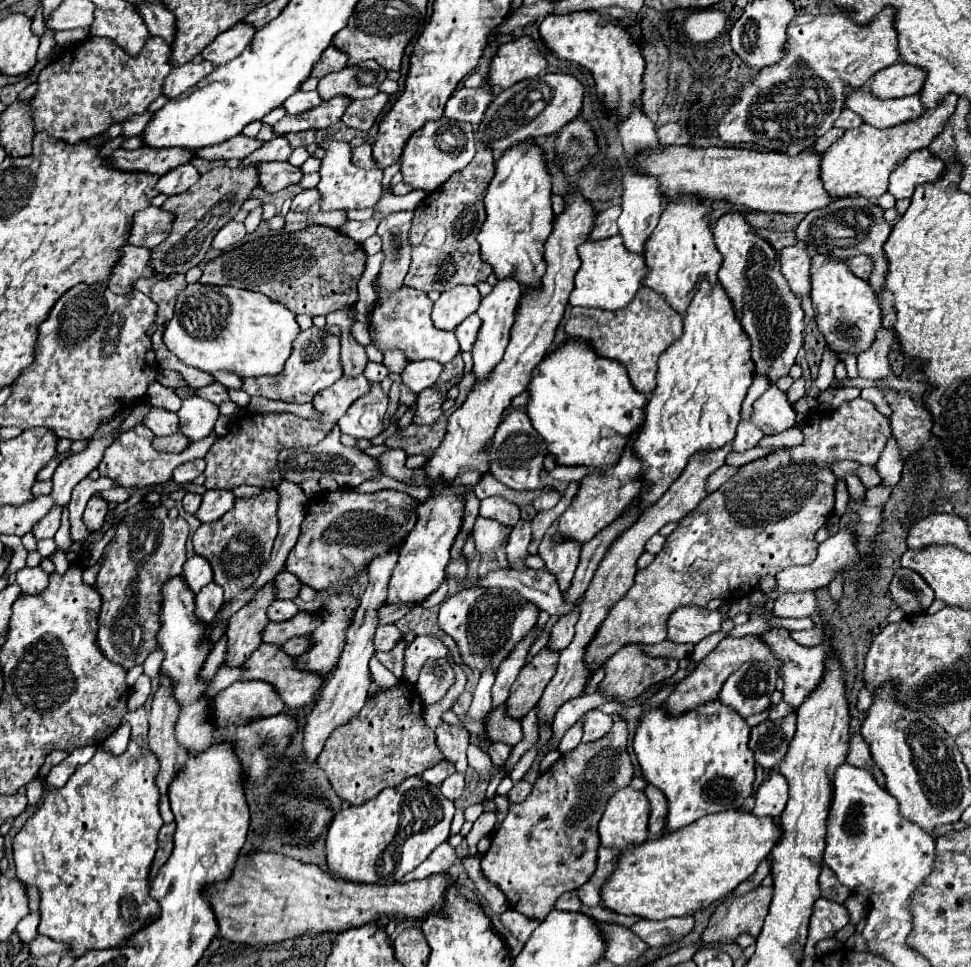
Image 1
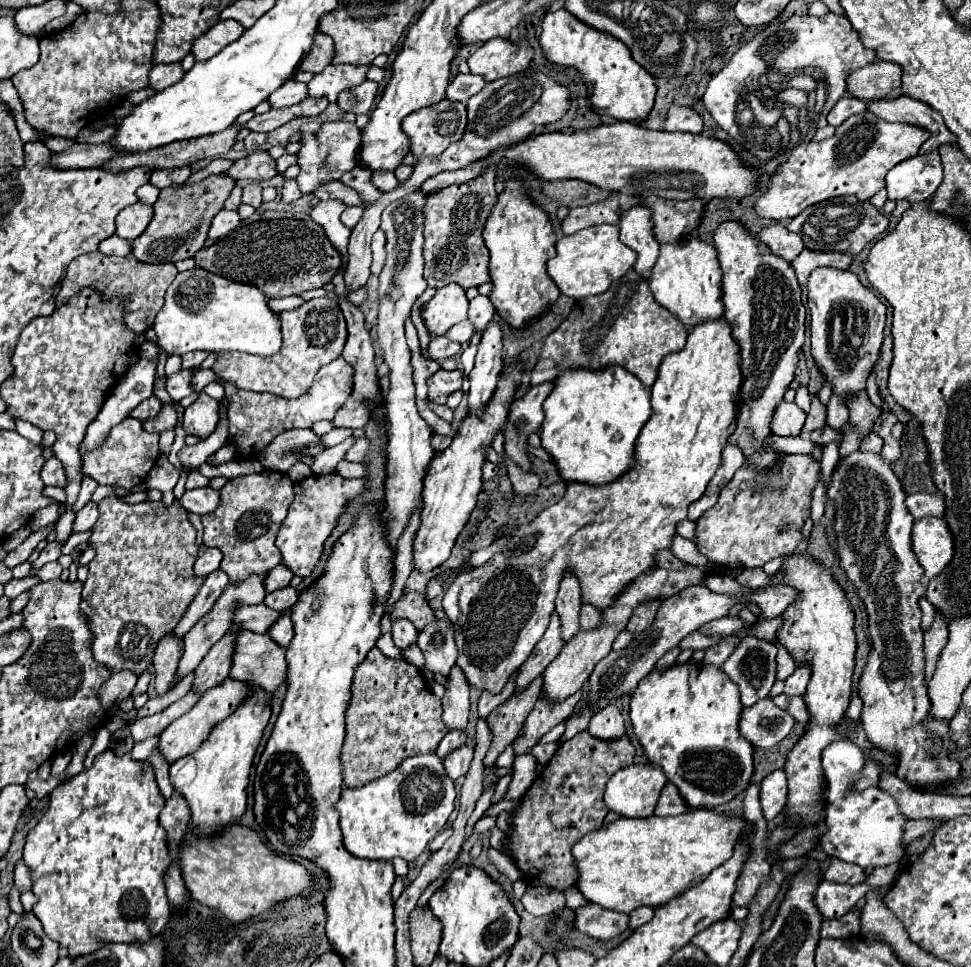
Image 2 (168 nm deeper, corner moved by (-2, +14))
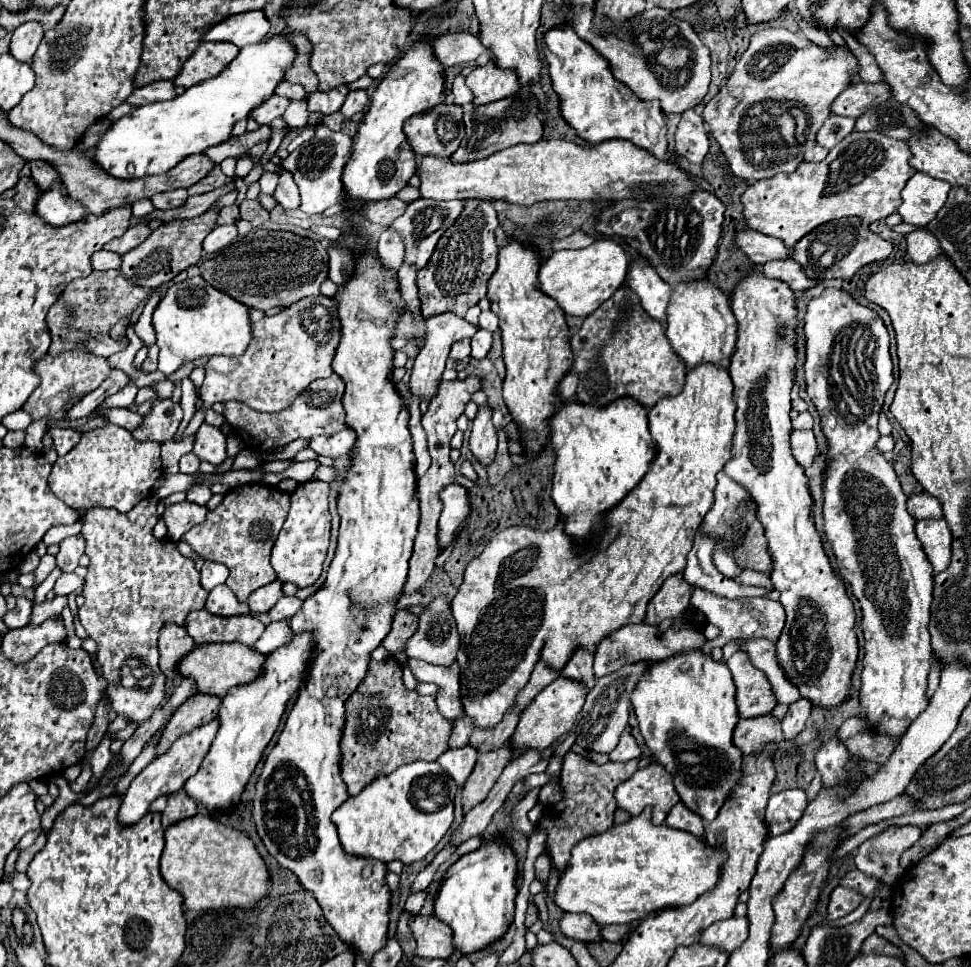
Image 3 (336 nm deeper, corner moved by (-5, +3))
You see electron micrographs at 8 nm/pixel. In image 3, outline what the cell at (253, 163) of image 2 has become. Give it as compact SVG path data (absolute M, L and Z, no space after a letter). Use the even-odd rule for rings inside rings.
M225 183L223 187L217 187L213 191L207 191L207 193L201 193L201 195L191 195L183 207L177 207L177 209L171 209L171 211L155 211L155 213L151 213L149 217L145 217L141 221L151 221L151 219L157 217L157 219L161 219L165 223L165 221L171 221L171 219L197 217L197 215L205 213L219 197L227 195L233 189L235 189L235 183Z

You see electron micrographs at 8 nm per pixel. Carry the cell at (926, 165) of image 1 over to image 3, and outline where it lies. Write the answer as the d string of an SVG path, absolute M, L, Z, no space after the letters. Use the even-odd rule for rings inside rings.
M917 171L901 191L903 203L899 205L897 213L905 223L923 227L931 219L935 219L937 211L945 205L949 189L949 183Z

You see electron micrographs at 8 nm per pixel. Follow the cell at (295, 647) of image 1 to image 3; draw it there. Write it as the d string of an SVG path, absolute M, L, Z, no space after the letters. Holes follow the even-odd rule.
M287 621L271 623L271 625L267 625L267 629L261 635L261 639L255 643L255 651L263 653L263 655L269 655L275 649L287 645L291 639L293 639L293 631L291 631L291 627L289 627Z

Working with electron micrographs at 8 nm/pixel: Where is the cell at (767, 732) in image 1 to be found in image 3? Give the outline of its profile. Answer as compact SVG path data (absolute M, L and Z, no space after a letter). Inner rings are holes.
M771 713L763 717L753 717L753 719L739 719L733 733L733 743L741 749L743 755L765 751L771 745L779 747L785 743L781 721Z

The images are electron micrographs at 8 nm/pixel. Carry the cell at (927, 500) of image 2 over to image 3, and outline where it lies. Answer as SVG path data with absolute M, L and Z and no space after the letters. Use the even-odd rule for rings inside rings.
M913 495L907 499L907 509L911 517L919 519L939 519L943 517L943 505L931 495Z

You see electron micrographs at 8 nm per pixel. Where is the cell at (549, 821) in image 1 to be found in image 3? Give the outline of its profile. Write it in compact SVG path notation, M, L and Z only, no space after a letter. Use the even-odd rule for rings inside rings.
M569 751L563 757L563 769L559 775L559 785L563 789L563 799L555 805L545 809L543 819L537 827L547 831L545 851L557 869L559 877L567 869L567 863L571 859L571 849L575 843L579 843L585 837L599 835L601 831L607 831L613 825L613 813L617 809L617 803L613 799L613 791L617 785L627 781L637 771L637 759L631 759L627 763L613 763L607 761L603 765L597 765L589 761L587 757Z

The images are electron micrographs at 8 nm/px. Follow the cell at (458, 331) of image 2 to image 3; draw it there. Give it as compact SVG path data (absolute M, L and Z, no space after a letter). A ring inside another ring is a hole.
M479 329L473 337L471 337L471 357L481 359L487 355L487 351L491 349L491 333Z

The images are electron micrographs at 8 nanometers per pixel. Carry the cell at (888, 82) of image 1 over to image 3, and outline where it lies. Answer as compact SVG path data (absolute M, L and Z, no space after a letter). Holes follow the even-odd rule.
M855 81L833 101L831 109L835 115L857 119L867 109L877 107L879 103L885 103L889 97L891 97L891 85L885 81L879 81L879 83Z

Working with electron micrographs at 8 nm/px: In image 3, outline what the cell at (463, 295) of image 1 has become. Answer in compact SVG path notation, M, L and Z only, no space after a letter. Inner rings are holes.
M443 313L443 315L433 315L429 319L425 319L425 345L419 351L419 355L415 357L415 365L413 365L413 373L411 373L411 393L425 399L425 397L433 397L437 393L437 385L441 381L441 373L445 371L445 361L449 355L449 349L455 341L465 339L465 337L473 337L477 331L477 327L473 323L469 323L467 319L455 315L455 313Z

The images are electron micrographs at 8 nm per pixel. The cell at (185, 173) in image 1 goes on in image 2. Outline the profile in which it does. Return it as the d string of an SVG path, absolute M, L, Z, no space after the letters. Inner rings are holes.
M172 170L172 172L152 172L150 184L156 186L156 188L160 188L160 190L162 190L162 188L168 188L168 186L174 186L174 184L180 182L178 172L180 172L180 170Z

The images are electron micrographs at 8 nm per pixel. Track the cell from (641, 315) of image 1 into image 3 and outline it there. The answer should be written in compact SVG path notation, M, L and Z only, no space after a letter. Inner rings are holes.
M619 287L609 301L591 313L569 341L573 363L569 373L579 375L577 399L583 403L607 405L617 397L633 397L651 407L665 395L677 395L685 385L685 363L675 355L665 329L643 311L631 287Z

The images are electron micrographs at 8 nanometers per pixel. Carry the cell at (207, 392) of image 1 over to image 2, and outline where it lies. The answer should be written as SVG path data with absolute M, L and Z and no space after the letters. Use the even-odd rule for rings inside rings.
M178 370L170 376L166 376L166 390L174 402L180 402L182 398L186 398L194 392L190 388L190 376L192 376L190 370Z

